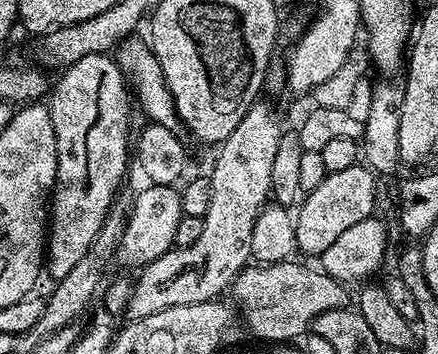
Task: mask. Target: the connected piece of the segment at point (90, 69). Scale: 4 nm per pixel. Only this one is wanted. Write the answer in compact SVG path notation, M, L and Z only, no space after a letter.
M109 54L80 57L72 66L61 72L58 84L53 84L48 95L48 106L52 117L52 129L56 129L56 153L58 172L52 198L48 203L48 238L44 271L54 281L68 277L69 271L88 253L104 217L119 194L118 186L126 175L126 159L132 155L132 131L130 135L130 109L128 107L128 80Z

